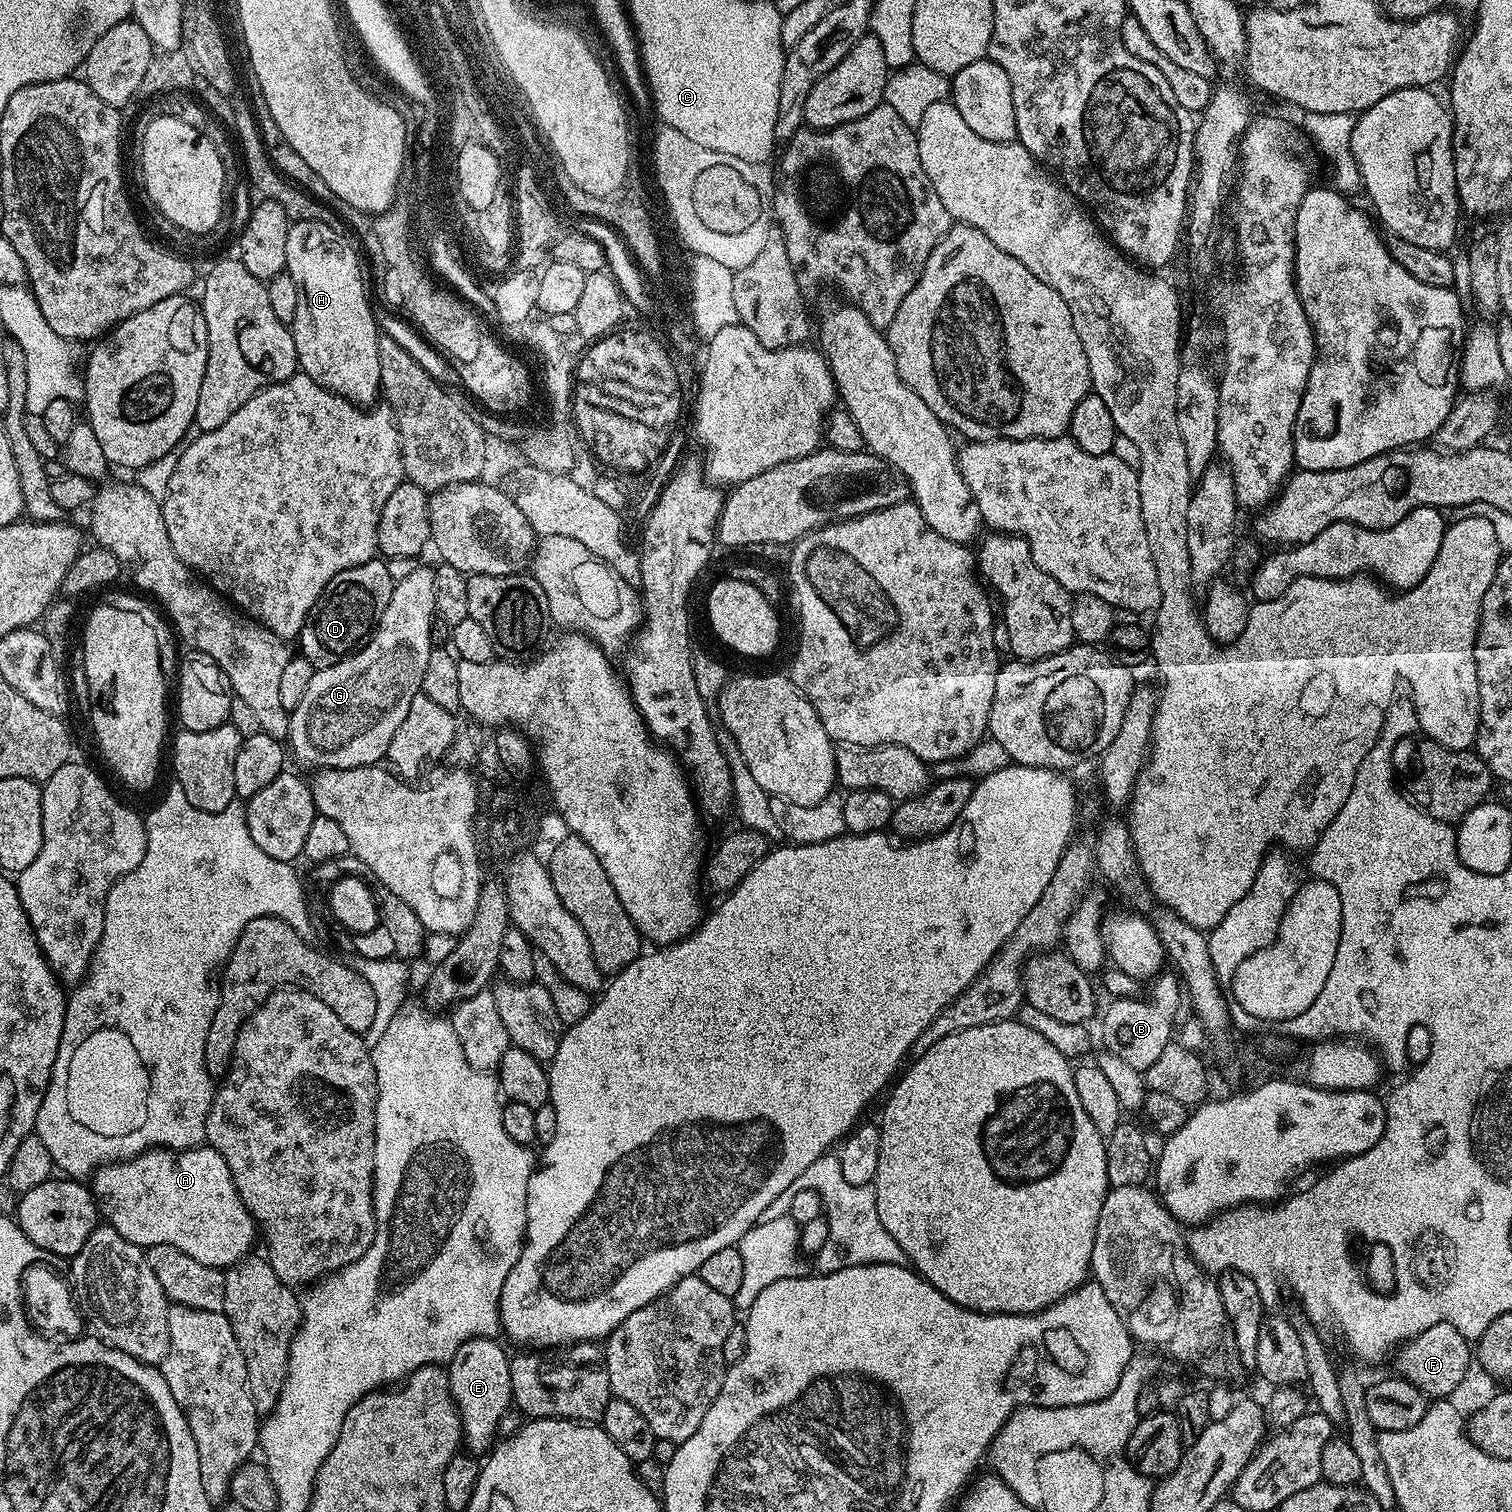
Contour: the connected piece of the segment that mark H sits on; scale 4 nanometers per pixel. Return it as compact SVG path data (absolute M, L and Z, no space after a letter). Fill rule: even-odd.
M300 221L291 225L286 234L285 269L298 286L298 310L290 325L296 363L299 371L306 373L318 386L346 398L352 404L372 406L381 399L380 371L378 370L378 329L372 304L364 293L364 276L360 273L360 260L352 244L326 222Z

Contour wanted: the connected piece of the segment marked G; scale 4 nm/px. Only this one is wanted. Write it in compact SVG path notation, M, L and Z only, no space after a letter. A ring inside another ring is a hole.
M412 568L404 577L395 581L390 602L376 623L371 636L345 660L334 666L317 668L302 702L288 717L287 747L296 755L300 764L311 770L321 768L357 768L367 764L379 765L388 755L390 738L402 726L410 702L422 692L422 678L426 674L426 662L430 662L432 622L437 615L435 604L435 571L428 568Z

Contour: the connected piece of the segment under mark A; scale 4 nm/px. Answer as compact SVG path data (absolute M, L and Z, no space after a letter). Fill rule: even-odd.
M207 1146L183 1150L150 1148L130 1160L104 1164L92 1172L90 1191L99 1215L108 1219L107 1227L118 1230L126 1242L134 1242L145 1250L150 1246L175 1246L182 1254L202 1262L202 1266L227 1270L249 1255L252 1243L258 1240L256 1222L234 1186L226 1158Z

